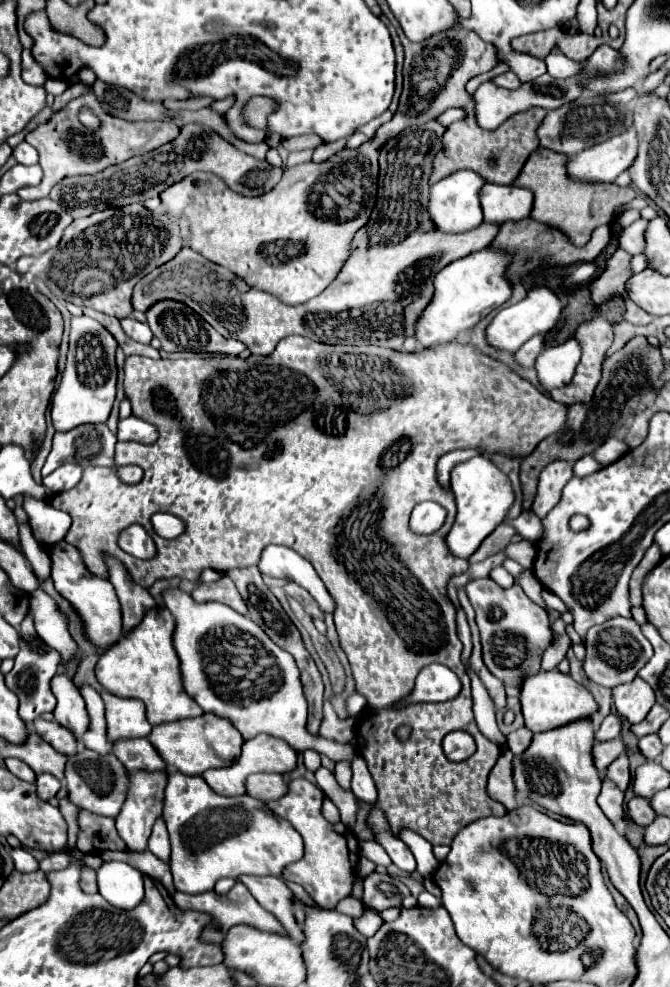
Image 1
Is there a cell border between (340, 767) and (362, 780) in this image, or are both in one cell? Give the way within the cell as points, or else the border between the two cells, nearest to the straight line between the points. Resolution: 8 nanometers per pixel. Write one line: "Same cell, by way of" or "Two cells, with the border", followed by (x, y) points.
Two cells, with the border (350, 790), (352, 779), (351, 760)

